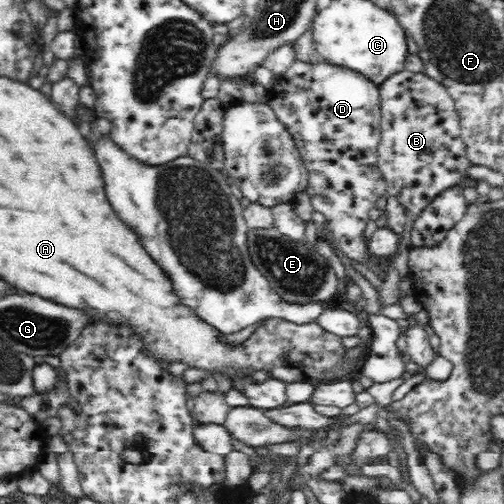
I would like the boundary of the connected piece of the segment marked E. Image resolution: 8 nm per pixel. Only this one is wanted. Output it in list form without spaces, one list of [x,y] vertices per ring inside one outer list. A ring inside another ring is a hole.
[[[276,227],[269,228],[255,228],[247,230],[248,233],[248,248],[252,256],[252,262],[256,264],[256,268],[268,279],[270,286],[288,302],[295,302],[296,304],[308,304],[309,302],[324,302],[330,299],[335,299],[339,294],[339,279],[334,272],[334,269],[327,263],[318,251],[309,249],[305,242],[292,243],[290,238],[284,236]]]

